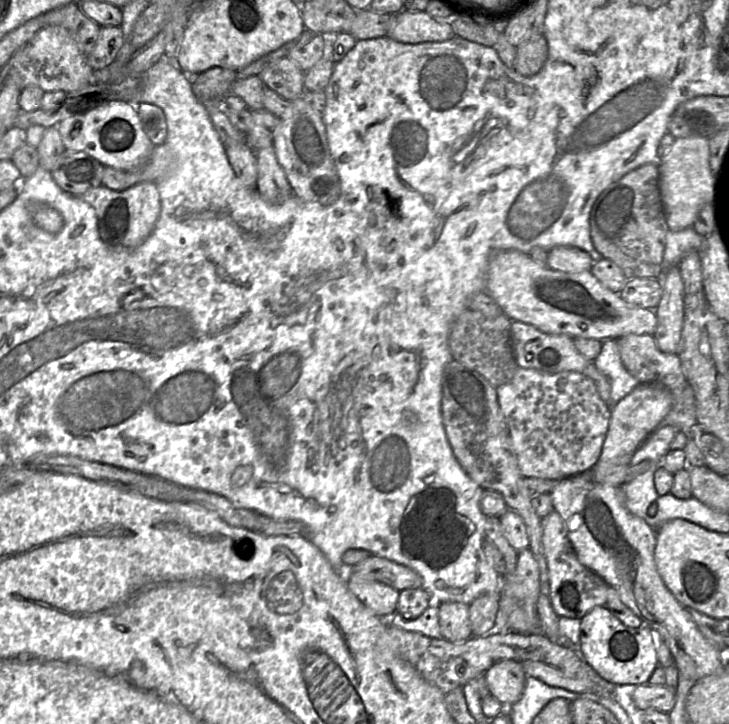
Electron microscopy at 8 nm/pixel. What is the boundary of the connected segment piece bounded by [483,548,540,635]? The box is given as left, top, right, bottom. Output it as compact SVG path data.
M529 548L522 550L518 555L518 561L514 573L502 580L500 576L499 587L499 607L495 619L495 624L492 630L487 631L483 635L488 634L508 634L508 633L523 633L528 630L535 629L535 623L538 617L537 603L540 595L540 581L539 581L539 566Z

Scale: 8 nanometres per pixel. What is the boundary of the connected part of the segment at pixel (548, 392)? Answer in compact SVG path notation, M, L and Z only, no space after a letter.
M519 367L513 379L496 390L523 476L560 480L588 472L598 462L609 430L612 407L601 399L592 379L574 371L547 373Z

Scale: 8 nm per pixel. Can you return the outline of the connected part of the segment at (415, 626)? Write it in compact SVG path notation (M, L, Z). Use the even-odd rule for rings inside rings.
M430 598L429 607L416 619L406 619L398 611L388 618L388 624L403 630L419 632L432 638L442 638L439 626L439 605Z

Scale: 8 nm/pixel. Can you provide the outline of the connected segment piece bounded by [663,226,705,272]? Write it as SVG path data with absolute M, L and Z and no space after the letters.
M692 226L681 231L669 230L666 235L663 272L671 267L679 266L689 252L699 251L704 243L704 238Z

